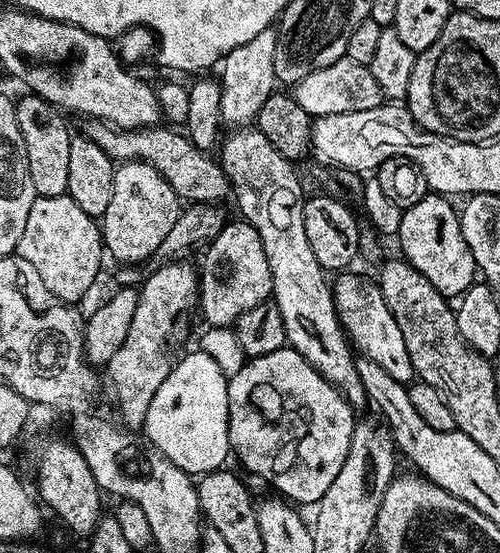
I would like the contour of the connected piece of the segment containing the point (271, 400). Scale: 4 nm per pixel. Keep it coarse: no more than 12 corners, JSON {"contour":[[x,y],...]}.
{"contour":[[297,350],[227,381],[231,452],[315,506],[356,409]]}

